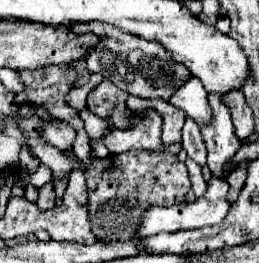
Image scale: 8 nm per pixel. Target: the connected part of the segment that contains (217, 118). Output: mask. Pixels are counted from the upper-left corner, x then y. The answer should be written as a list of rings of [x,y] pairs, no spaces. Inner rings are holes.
[[[210,94],[210,106],[214,110],[210,126],[202,128],[202,136],[208,148],[208,168],[214,176],[222,176],[230,170],[230,162],[238,148],[242,146],[234,134],[234,126],[230,122],[230,110],[222,104],[220,94]]]

